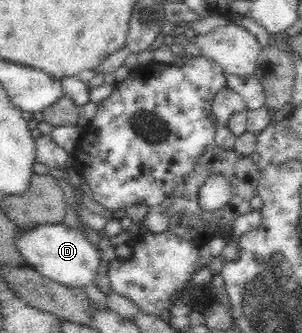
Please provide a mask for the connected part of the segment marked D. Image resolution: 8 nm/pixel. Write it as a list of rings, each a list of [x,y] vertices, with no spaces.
[[[52,223],[34,229],[22,229],[20,237],[16,239],[16,246],[28,265],[54,283],[84,291],[88,285],[96,285],[96,277],[102,265],[99,248],[76,228],[64,223]]]

